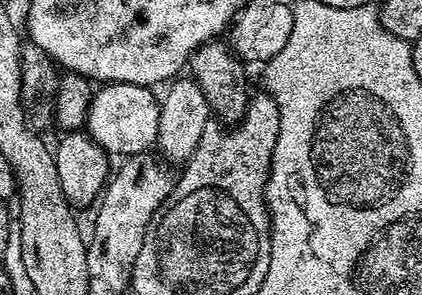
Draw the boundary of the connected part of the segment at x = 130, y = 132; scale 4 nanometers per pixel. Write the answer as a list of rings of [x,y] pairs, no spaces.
[[[118,81],[115,83],[104,83],[93,92],[92,101],[88,105],[88,116],[86,120],[86,132],[93,137],[105,153],[115,155],[120,153],[121,158],[132,157],[135,153],[149,152],[156,144],[158,135],[158,115],[160,114],[160,103],[155,93],[149,86],[135,85]]]

